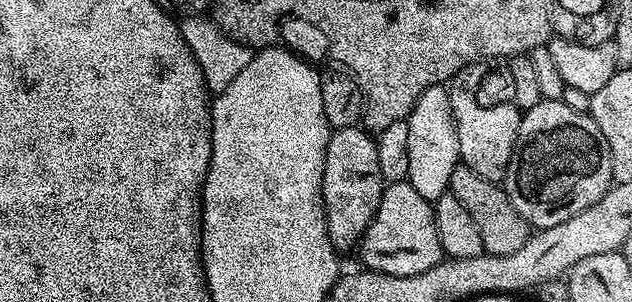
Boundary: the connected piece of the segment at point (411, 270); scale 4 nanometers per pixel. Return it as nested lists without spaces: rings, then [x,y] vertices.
[[[407,181],[389,183],[385,186],[384,196],[380,198],[378,209],[368,228],[360,238],[358,252],[365,268],[382,275],[410,277],[426,273],[445,258],[442,245],[438,241],[438,229],[434,225],[433,204],[426,197],[421,197],[418,189]]]

